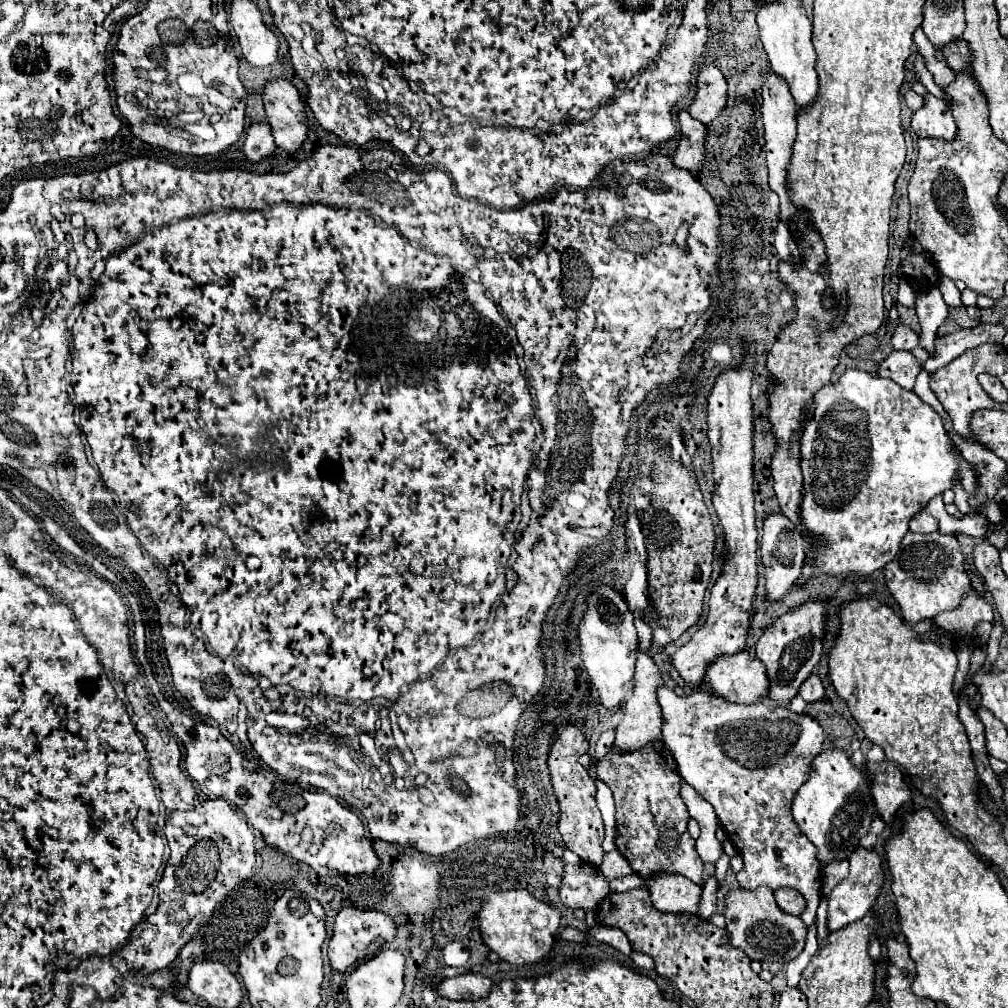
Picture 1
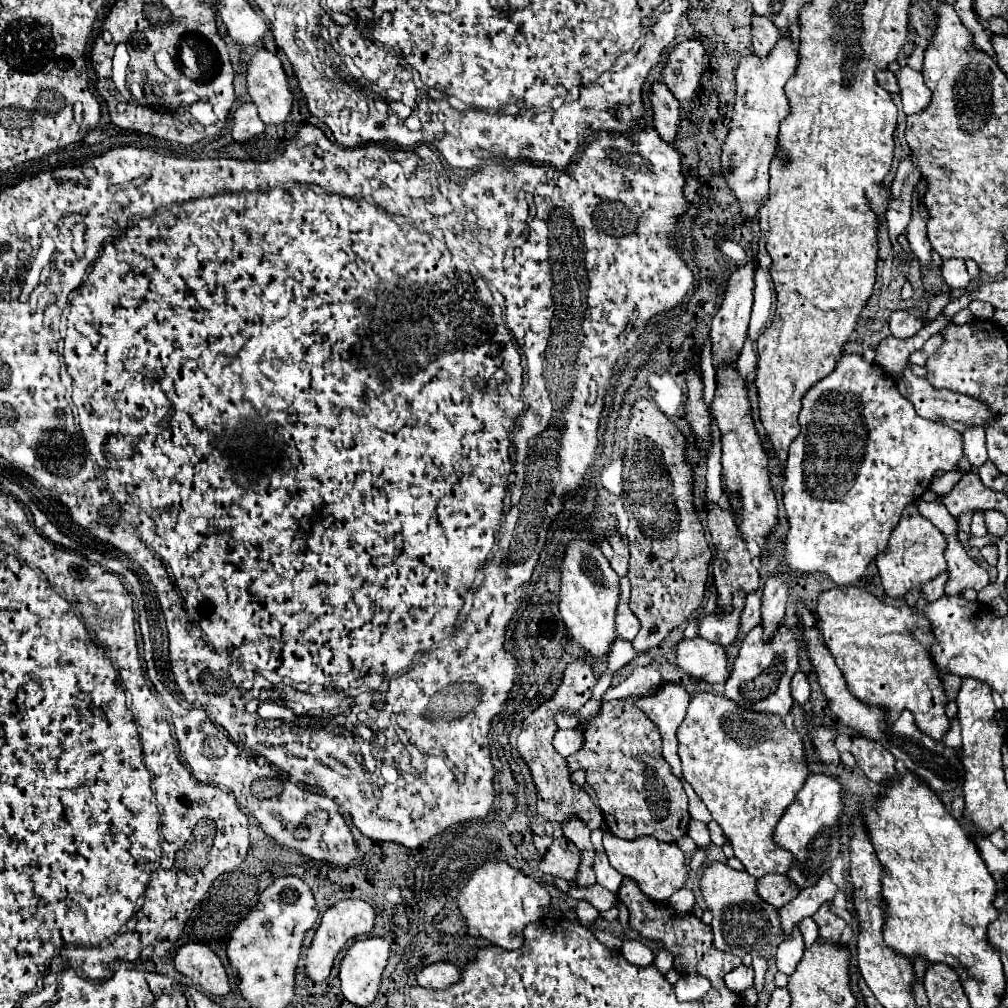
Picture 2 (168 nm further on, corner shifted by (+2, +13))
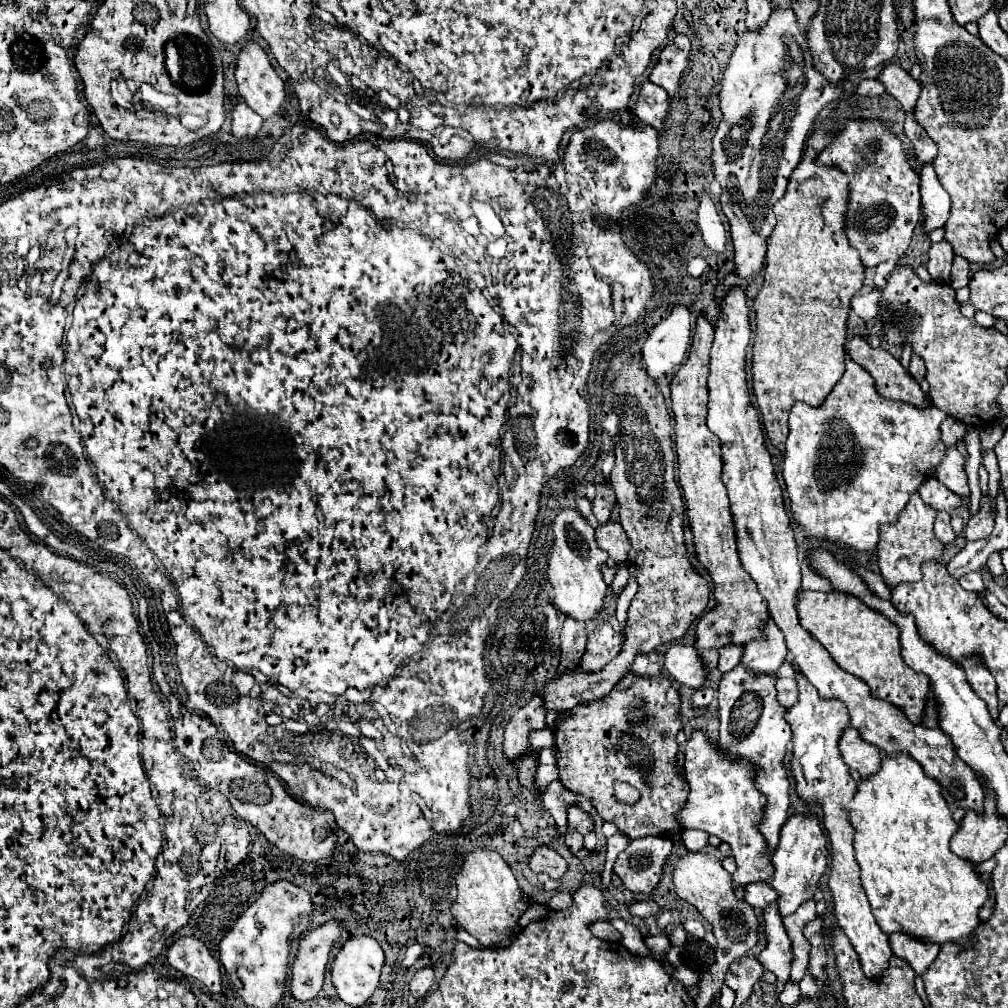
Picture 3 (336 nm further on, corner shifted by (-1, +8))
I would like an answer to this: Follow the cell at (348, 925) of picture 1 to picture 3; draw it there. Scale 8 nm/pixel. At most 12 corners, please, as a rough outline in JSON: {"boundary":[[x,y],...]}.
{"boundary":[[334,918],[300,940],[292,996],[322,990],[330,950],[344,930]]}

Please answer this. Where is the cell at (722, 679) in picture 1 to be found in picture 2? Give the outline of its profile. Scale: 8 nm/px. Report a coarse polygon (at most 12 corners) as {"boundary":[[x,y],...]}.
{"boundary":[[701,637],[677,643],[675,663],[705,683],[725,683],[725,647]]}

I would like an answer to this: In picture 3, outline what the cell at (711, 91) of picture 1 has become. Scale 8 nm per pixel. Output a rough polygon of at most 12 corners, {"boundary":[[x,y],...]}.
{"boundary":[[684,34],[660,52],[650,80],[670,98],[680,90],[690,40]]}

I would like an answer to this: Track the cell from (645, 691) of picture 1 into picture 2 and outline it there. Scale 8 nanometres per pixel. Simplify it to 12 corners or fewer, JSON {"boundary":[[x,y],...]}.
{"boundary":[[619,579],[615,609],[617,635],[627,641],[639,633],[629,609],[629,579]]}

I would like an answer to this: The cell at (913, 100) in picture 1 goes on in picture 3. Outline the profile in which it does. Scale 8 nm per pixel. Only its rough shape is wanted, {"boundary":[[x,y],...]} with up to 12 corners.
{"boundary":[[862,80],[858,96],[882,96],[884,84],[878,80]]}

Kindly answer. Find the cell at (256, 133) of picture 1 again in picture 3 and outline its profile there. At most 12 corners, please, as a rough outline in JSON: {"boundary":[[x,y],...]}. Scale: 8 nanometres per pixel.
{"boundary":[[242,102],[232,112],[236,138],[256,136],[262,118]]}

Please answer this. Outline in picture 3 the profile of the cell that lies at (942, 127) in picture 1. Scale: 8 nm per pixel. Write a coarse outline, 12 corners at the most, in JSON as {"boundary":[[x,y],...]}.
{"boundary":[[888,64],[878,80],[906,112],[920,96],[920,80],[898,64]]}

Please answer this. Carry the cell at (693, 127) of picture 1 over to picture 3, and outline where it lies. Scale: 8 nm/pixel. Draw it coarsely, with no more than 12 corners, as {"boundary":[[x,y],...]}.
{"boundary":[[646,80],[634,114],[664,132],[670,96]]}

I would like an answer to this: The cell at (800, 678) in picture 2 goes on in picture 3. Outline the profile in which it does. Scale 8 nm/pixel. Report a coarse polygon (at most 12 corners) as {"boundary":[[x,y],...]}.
{"boundary":[[778,676],[778,702],[790,708],[798,702],[794,678]]}

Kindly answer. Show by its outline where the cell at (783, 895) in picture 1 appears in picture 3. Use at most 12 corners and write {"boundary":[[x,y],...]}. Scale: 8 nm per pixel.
{"boundary":[[768,882],[746,886],[744,900],[756,910],[778,902]]}

